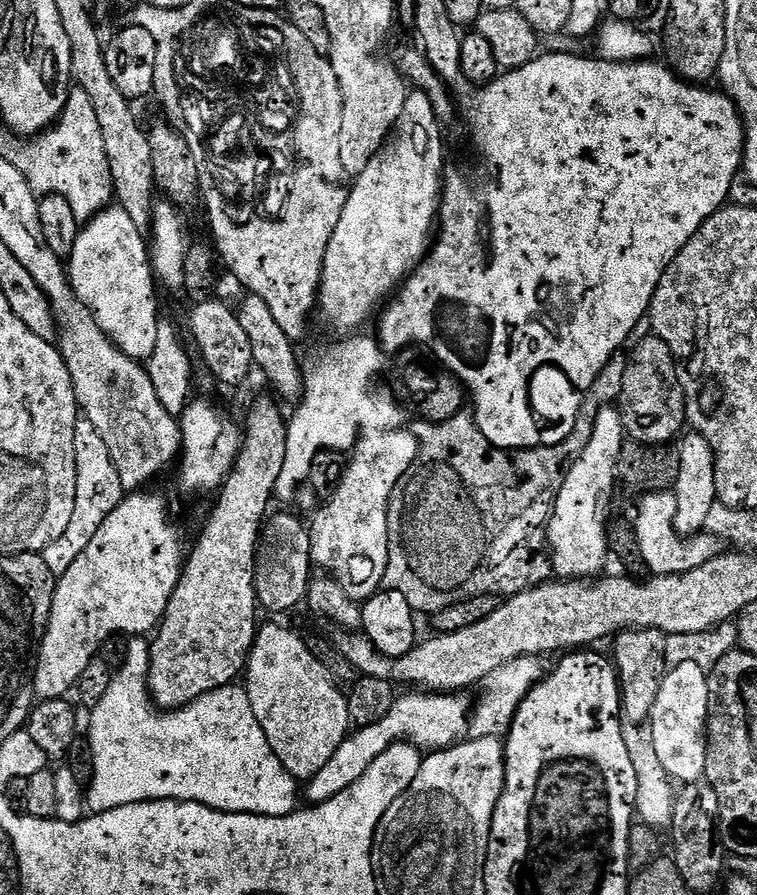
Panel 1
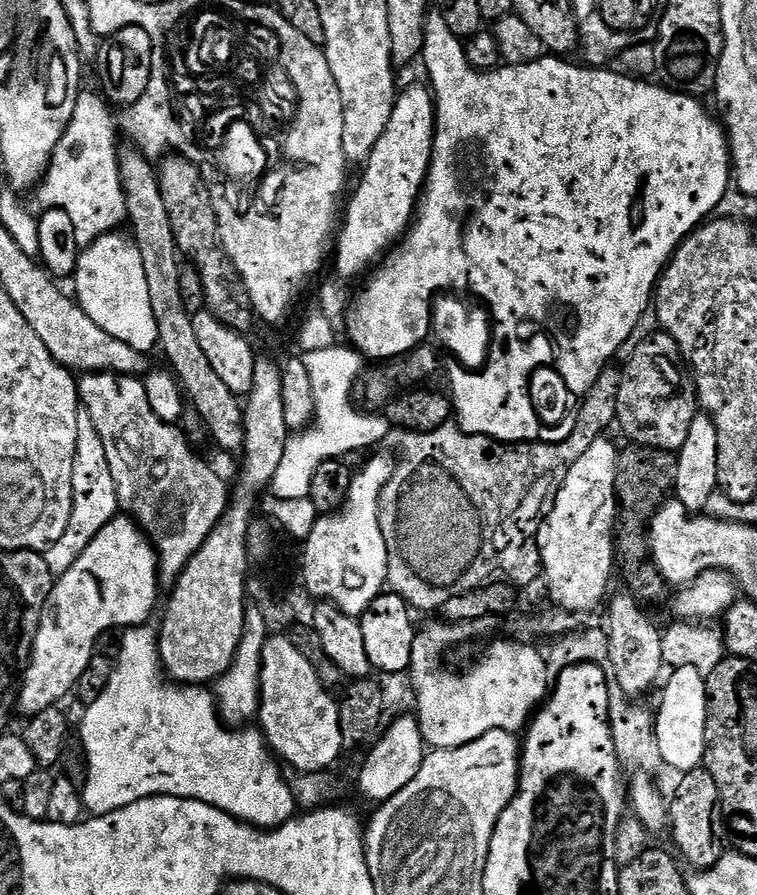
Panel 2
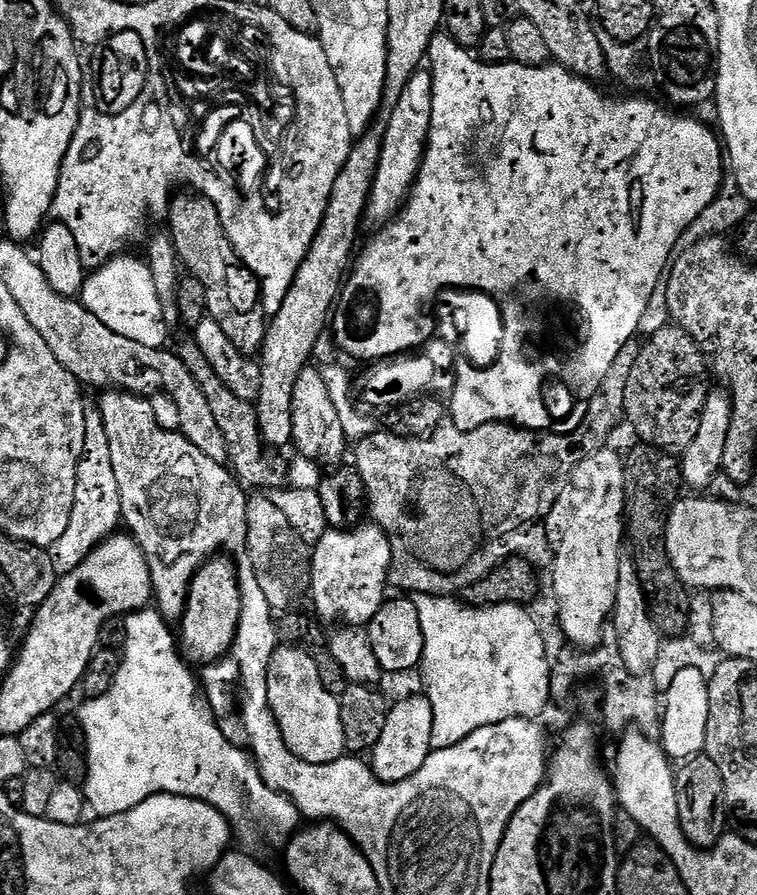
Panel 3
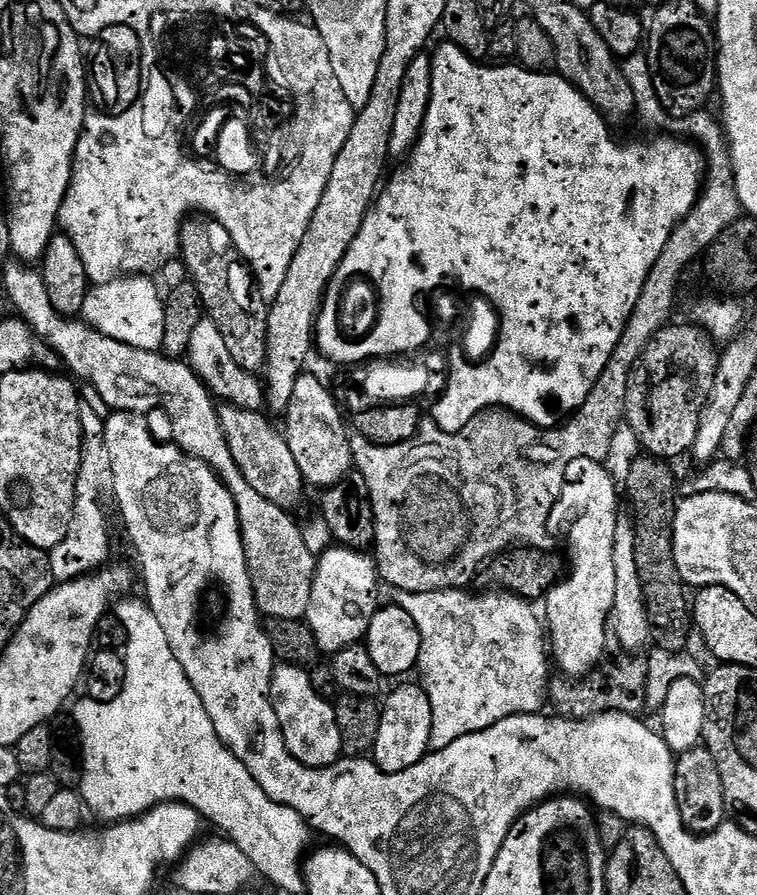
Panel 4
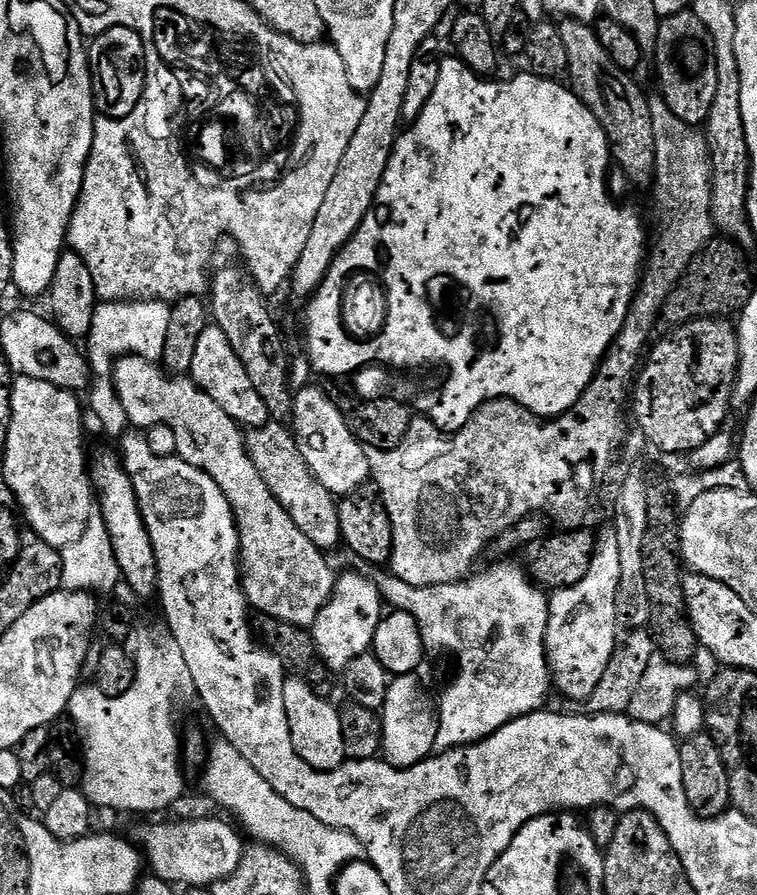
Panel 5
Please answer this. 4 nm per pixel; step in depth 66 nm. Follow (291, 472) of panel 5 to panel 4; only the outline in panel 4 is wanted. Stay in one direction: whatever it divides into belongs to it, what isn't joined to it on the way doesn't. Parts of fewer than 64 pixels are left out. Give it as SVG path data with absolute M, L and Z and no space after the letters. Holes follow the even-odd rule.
M221 403L218 408L222 428L234 454L234 462L242 470L246 482L279 508L292 510L306 489L306 481L298 470L298 462L294 462L294 454L290 454L290 446L283 431L267 420L263 411L247 412L233 404Z

